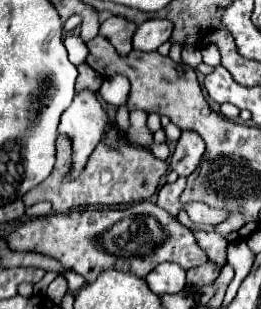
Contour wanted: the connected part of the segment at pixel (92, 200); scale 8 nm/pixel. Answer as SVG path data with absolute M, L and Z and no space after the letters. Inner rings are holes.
M111 127L105 135L89 161L85 163L81 175L73 179L71 175L71 143L61 135L57 139L57 163L51 175L37 185L33 191L23 195L25 207L31 207L39 201L49 201L53 205L55 213L65 213L75 207L85 207L85 205L123 205L123 203L137 203L143 199L149 199L157 187L161 177L167 173L167 163L153 157L153 153L145 147L137 147L135 143L129 143L117 127Z

